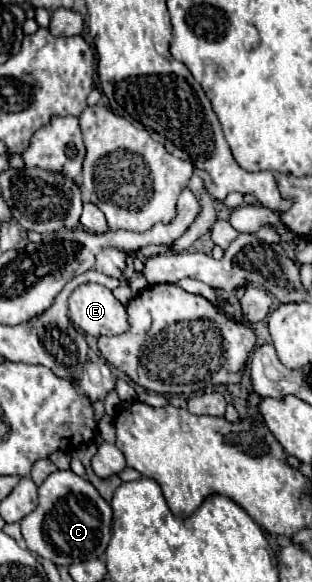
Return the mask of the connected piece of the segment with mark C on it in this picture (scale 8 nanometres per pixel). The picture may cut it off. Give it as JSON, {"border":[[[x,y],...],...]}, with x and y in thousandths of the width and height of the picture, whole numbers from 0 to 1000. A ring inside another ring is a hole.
{"border":[[[186,808],[122,835],[122,849],[122,873],[64,897],[71,921],[103,948],[135,959],[160,959],[186,973],[224,973],[250,962],[321,955],[340,945],[353,928],[359,873],[276,821],[244,818],[231,808]],[[83,911],[128,914],[83,918]]]}

